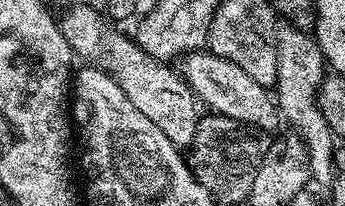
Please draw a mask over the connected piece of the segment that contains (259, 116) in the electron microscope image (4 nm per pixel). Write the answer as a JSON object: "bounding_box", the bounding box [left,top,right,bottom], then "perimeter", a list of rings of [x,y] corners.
{"bounding_box":[180,49,280,132],"perimeter":[[[206,49],[191,51],[185,56],[183,63],[186,64],[180,67],[181,77],[191,88],[199,104],[207,103],[211,112],[232,117],[259,132],[279,130],[277,127],[280,124],[280,112],[277,102],[272,98],[271,92],[256,85],[256,81],[252,81],[252,77],[248,77],[248,73],[240,69],[240,65],[224,57],[216,57]]]}

